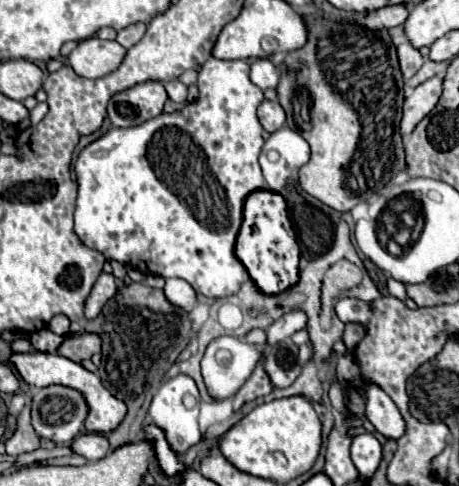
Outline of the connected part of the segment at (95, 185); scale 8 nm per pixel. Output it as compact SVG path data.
M209 59L201 67L197 87L199 87L197 101L189 103L185 109L175 111L171 115L165 115L165 113L157 115L137 127L127 127L127 129L113 127L107 135L103 135L101 139L97 139L95 143L91 143L89 147L85 147L79 153L79 159L75 163L77 183L79 183L79 195L77 195L77 207L75 207L75 233L87 247L101 251L107 259L115 259L123 265L131 265L135 269L141 269L143 273L147 271L147 273L161 275L161 277L179 277L179 279L187 281L195 289L195 293L201 293L209 299L219 299L219 297L237 293L241 281L247 275L247 269L235 257L235 239L237 239L241 223L243 223L243 205L245 205L247 197L257 189L267 189L267 183L263 181L263 175L261 175L261 167L257 163L259 153L263 149L263 137L261 137L263 127L261 127L255 111L257 111L259 103L263 101L263 91L251 83L247 61L221 61L221 59Z

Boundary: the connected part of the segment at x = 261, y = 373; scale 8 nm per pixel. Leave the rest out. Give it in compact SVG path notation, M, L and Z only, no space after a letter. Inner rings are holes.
M265 357L259 359L259 365L255 367L255 371L251 373L251 377L245 381L245 385L235 393L233 397L233 409L239 409L243 403L247 401L253 401L257 397L263 397L263 395L269 395L273 391L273 385L271 385L271 379L267 377L267 371L263 369L263 361Z

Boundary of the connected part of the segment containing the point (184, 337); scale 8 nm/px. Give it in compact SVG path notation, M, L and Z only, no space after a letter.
M131 283L129 287L119 285L117 295L105 303L103 311L95 319L85 321L85 331L103 337L103 361L99 367L101 383L129 407L123 423L107 435L111 451L115 451L131 441L139 441L141 425L147 421L147 409L161 385L161 375L169 371L179 353L195 337L195 331L189 313L169 303L163 289L141 283Z

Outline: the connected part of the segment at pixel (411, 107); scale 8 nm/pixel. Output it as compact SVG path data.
M431 77L429 81L415 87L413 95L405 99L403 119L401 119L403 137L409 135L415 129L415 125L437 105L441 91L443 91L443 77Z

